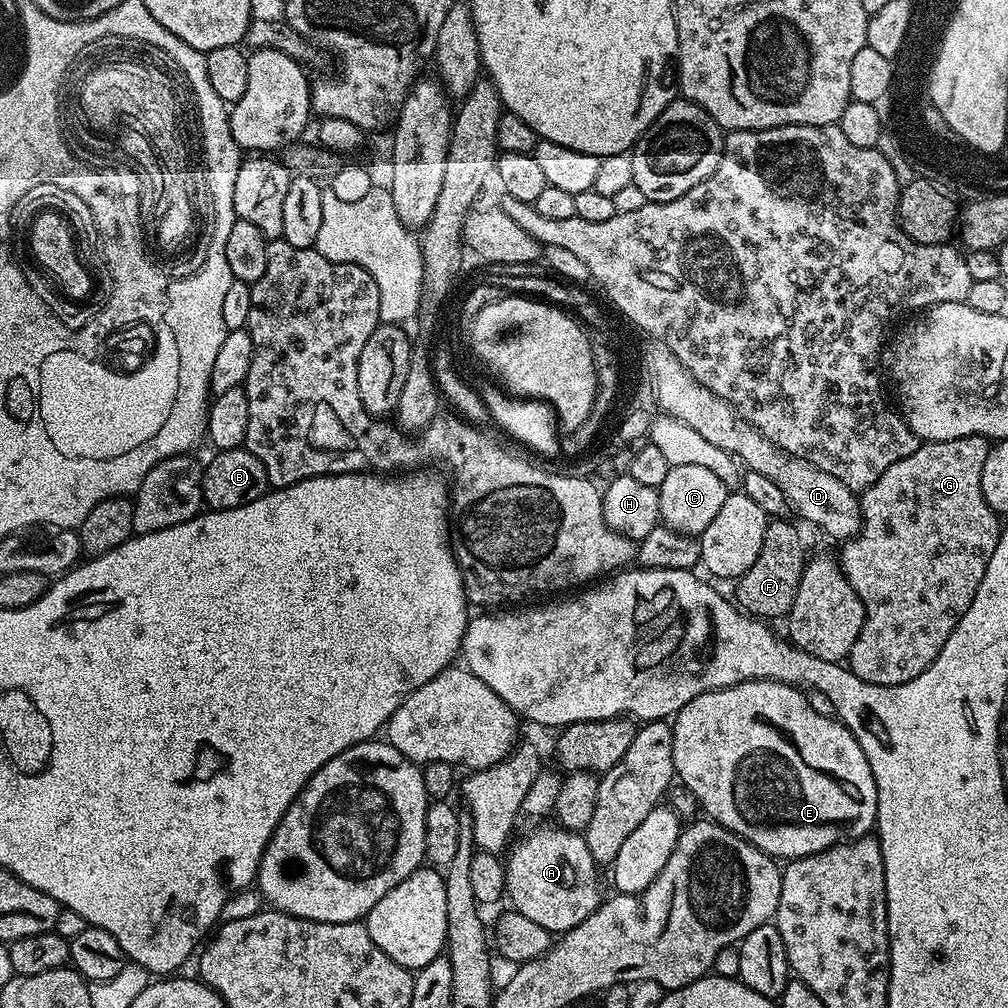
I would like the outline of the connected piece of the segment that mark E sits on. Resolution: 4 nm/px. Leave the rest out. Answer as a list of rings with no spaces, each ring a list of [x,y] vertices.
[[[747,680],[722,690],[714,690],[706,694],[698,694],[682,710],[677,712],[671,721],[672,737],[674,738],[674,770],[675,779],[688,787],[688,792],[704,807],[703,815],[709,820],[715,820],[722,827],[741,836],[766,855],[779,858],[781,861],[798,860],[801,856],[816,856],[852,840],[859,840],[875,829],[876,811],[878,810],[878,790],[874,782],[874,774],[870,770],[870,762],[866,762],[866,754],[862,754],[862,746],[850,734],[850,730],[839,720],[822,717],[811,709],[809,697],[801,689],[793,688],[790,684],[779,684],[777,680]]]

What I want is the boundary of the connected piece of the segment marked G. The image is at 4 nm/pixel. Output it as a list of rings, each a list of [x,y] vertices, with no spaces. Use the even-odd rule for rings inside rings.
[[[963,436],[946,442],[921,443],[920,448],[914,450],[914,454],[894,462],[894,466],[890,466],[890,470],[886,470],[886,474],[882,474],[882,478],[878,478],[878,482],[874,482],[874,486],[870,486],[859,497],[860,533],[841,547],[844,549],[838,553],[838,559],[844,577],[850,582],[850,586],[854,586],[854,594],[858,594],[864,607],[864,625],[854,646],[848,651],[846,664],[855,676],[862,678],[867,684],[894,686],[918,678],[918,674],[925,672],[934,662],[934,658],[938,658],[942,646],[946,646],[946,638],[950,638],[954,626],[958,626],[962,614],[966,614],[970,602],[974,602],[974,594],[978,594],[978,586],[982,586],[986,566],[990,566],[990,557],[998,546],[1002,527],[1001,517],[994,510],[990,510],[990,506],[986,506],[986,498],[982,498],[982,465],[986,463],[989,447],[990,441],[984,436]]]

